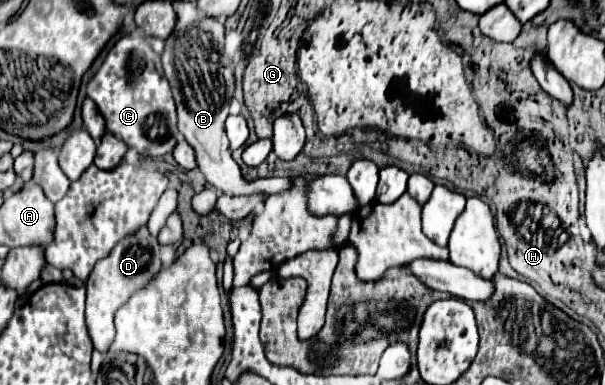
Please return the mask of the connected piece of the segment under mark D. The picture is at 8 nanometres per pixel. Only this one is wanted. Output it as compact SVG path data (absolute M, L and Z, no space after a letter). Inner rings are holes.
M141 227L137 235L129 235L113 247L113 251L95 263L95 269L91 271L87 279L87 327L93 341L93 347L101 353L109 351L109 345L115 337L115 325L113 315L115 311L141 287L149 283L149 279L161 271L161 259L159 259L159 241L149 233L147 227Z

